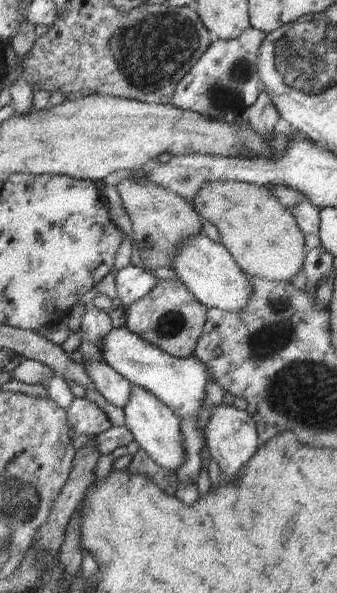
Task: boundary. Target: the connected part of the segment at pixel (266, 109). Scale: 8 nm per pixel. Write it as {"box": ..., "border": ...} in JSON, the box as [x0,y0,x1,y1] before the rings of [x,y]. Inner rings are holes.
{"box":[243,90,283,140],"border":[[[263,90],[259,100],[250,108],[247,108],[243,117],[249,126],[261,134],[265,140],[271,140],[276,133],[278,124],[283,120],[280,116],[271,96]]]}

